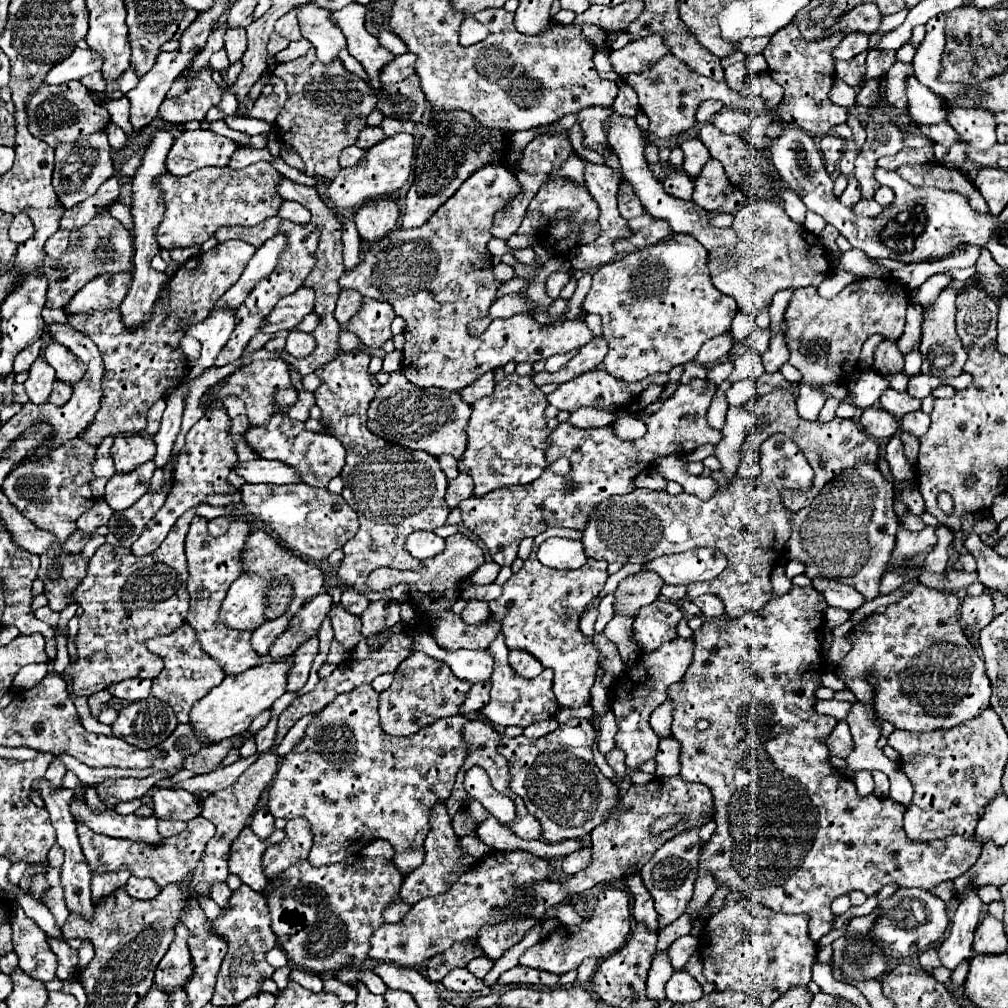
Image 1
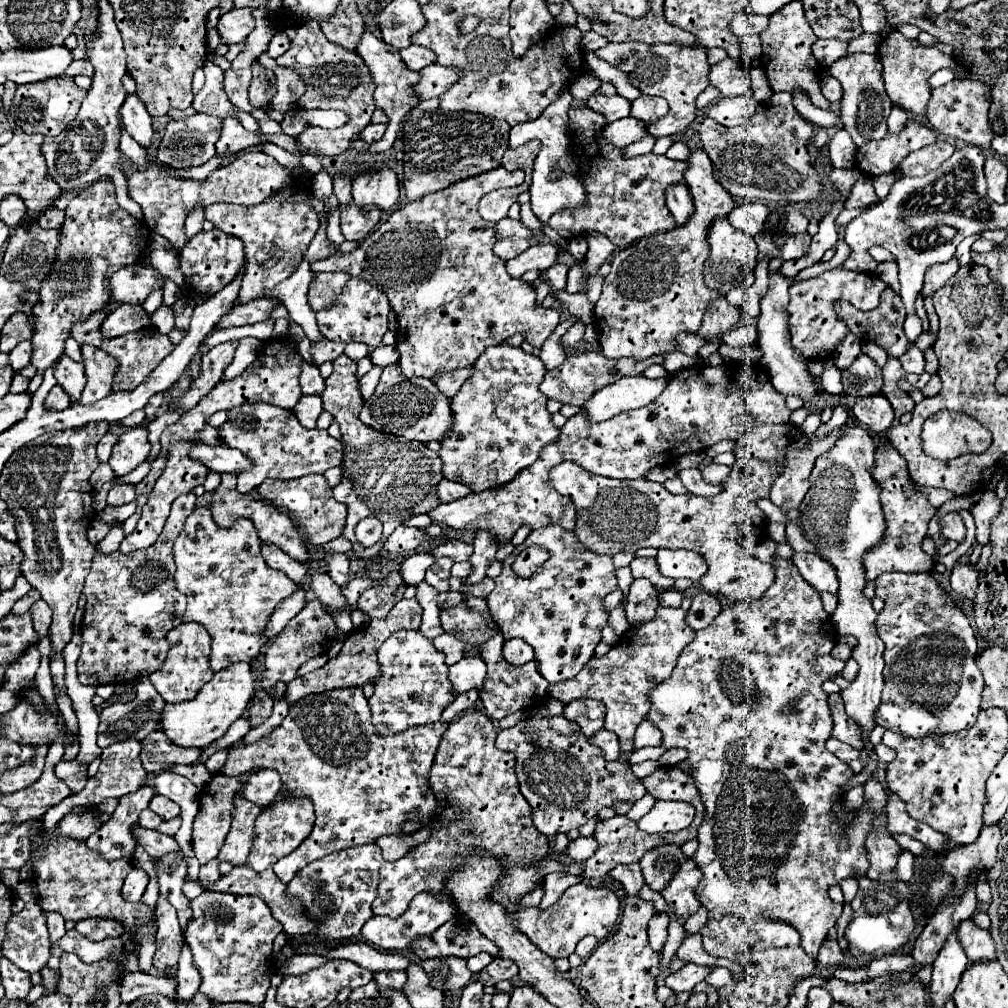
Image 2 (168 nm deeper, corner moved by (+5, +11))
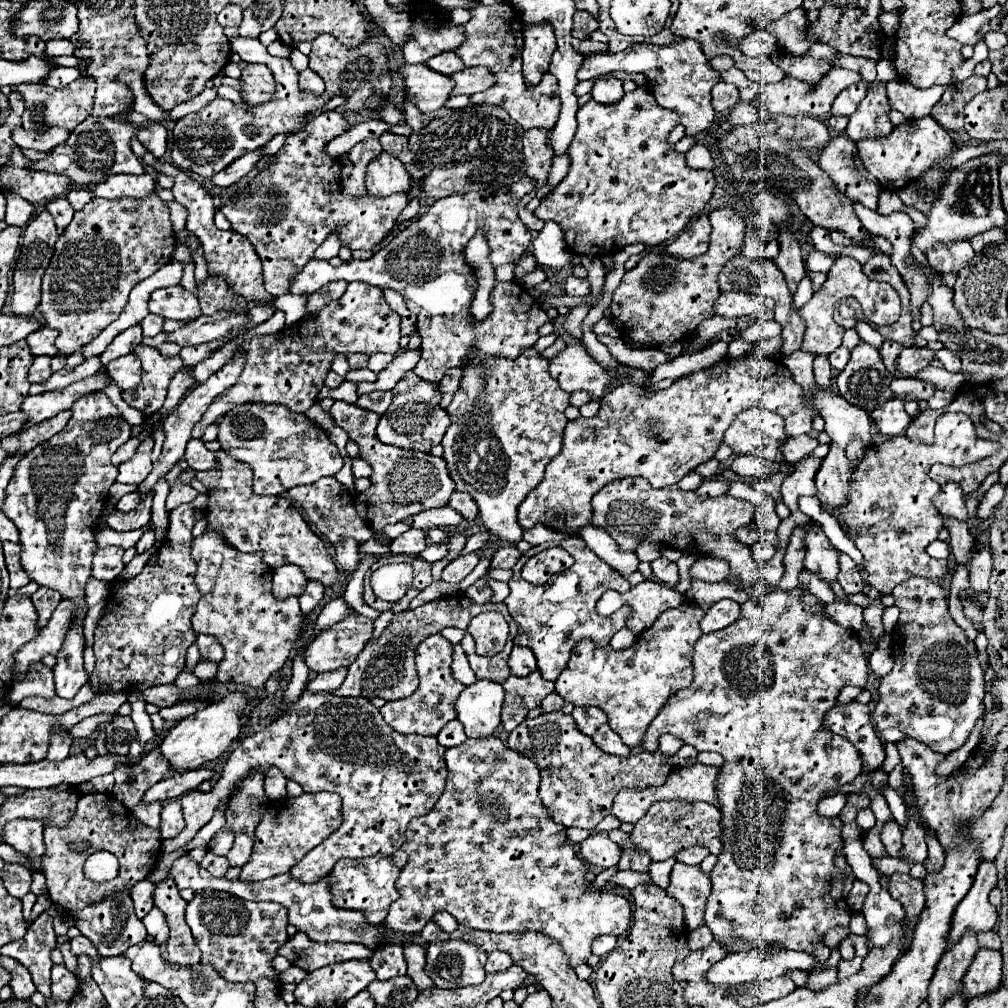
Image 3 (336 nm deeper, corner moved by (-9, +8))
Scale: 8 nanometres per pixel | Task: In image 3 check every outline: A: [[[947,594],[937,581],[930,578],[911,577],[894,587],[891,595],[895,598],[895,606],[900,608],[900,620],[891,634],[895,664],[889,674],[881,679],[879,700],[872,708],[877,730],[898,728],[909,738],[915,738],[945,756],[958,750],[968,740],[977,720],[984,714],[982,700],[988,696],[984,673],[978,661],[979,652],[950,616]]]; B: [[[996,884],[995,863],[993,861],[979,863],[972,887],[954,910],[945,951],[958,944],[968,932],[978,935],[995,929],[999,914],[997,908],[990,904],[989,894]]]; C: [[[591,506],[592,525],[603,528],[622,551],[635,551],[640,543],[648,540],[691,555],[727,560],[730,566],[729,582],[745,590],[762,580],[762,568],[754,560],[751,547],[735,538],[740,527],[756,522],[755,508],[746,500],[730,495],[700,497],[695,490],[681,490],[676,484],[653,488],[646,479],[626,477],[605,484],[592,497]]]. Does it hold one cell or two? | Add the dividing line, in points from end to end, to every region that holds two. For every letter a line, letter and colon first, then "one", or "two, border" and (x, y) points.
A: one
B: one
C: one

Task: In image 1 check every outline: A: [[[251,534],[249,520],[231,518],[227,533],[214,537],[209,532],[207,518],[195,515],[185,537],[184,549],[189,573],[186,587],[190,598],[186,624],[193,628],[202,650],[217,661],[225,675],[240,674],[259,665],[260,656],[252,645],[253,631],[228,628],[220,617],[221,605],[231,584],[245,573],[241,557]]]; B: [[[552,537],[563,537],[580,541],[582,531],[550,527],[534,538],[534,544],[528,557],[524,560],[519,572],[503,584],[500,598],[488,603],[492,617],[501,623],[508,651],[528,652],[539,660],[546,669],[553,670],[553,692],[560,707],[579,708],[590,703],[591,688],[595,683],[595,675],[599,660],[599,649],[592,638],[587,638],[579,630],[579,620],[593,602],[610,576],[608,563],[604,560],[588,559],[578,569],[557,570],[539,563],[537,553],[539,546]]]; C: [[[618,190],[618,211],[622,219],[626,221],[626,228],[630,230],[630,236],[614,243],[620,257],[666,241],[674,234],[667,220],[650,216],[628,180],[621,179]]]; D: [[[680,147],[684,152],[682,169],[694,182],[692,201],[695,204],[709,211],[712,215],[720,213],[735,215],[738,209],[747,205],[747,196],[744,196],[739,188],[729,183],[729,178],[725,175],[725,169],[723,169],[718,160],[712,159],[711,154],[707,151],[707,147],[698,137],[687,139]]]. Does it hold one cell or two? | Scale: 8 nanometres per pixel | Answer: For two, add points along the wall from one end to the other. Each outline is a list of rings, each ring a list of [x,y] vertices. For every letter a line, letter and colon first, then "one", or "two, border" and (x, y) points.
A: one
B: one
C: one
D: two, border (711, 158), (696, 178), (692, 180)

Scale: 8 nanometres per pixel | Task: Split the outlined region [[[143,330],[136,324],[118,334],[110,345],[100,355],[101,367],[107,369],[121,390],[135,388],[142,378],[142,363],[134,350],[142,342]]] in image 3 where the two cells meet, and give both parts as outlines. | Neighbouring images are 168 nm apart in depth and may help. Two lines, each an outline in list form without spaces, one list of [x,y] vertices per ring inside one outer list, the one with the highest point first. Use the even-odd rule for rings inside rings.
[[[139,324],[131,326],[124,330],[124,332],[121,332],[121,334],[118,334],[106,350],[104,350],[104,353],[99,356],[101,367],[107,369],[108,363],[115,360],[115,358],[134,353],[135,348],[141,344],[142,338],[143,330]]]
[[[126,354],[110,361],[107,365],[107,372],[118,388],[128,390],[140,384],[143,372],[142,363],[136,354]]]

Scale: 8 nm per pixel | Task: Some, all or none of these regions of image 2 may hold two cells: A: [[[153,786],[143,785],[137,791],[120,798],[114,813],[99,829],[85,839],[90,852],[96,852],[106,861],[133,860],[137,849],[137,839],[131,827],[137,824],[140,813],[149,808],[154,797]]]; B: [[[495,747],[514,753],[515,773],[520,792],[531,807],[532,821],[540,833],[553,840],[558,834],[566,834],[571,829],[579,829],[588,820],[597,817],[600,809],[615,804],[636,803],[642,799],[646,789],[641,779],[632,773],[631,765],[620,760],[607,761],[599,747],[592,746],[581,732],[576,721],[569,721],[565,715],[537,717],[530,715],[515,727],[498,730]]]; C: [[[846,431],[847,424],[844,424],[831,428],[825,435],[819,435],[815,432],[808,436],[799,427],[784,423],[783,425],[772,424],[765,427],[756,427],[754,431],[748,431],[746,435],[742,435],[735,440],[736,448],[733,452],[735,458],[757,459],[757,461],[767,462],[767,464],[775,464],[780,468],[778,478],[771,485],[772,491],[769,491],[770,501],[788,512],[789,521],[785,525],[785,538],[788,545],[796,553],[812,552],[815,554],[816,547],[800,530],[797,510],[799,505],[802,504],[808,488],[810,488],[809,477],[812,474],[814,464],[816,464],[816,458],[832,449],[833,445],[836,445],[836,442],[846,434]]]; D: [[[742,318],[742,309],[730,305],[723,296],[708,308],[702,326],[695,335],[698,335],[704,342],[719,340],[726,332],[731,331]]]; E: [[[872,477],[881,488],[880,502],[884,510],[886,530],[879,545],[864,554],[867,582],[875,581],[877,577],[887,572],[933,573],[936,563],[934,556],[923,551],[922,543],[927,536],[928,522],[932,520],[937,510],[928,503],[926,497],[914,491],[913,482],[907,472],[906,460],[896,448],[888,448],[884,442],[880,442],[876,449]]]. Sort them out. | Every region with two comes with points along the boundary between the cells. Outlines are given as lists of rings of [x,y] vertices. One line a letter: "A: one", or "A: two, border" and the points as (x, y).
A: one
B: one
C: one
D: one
E: one

